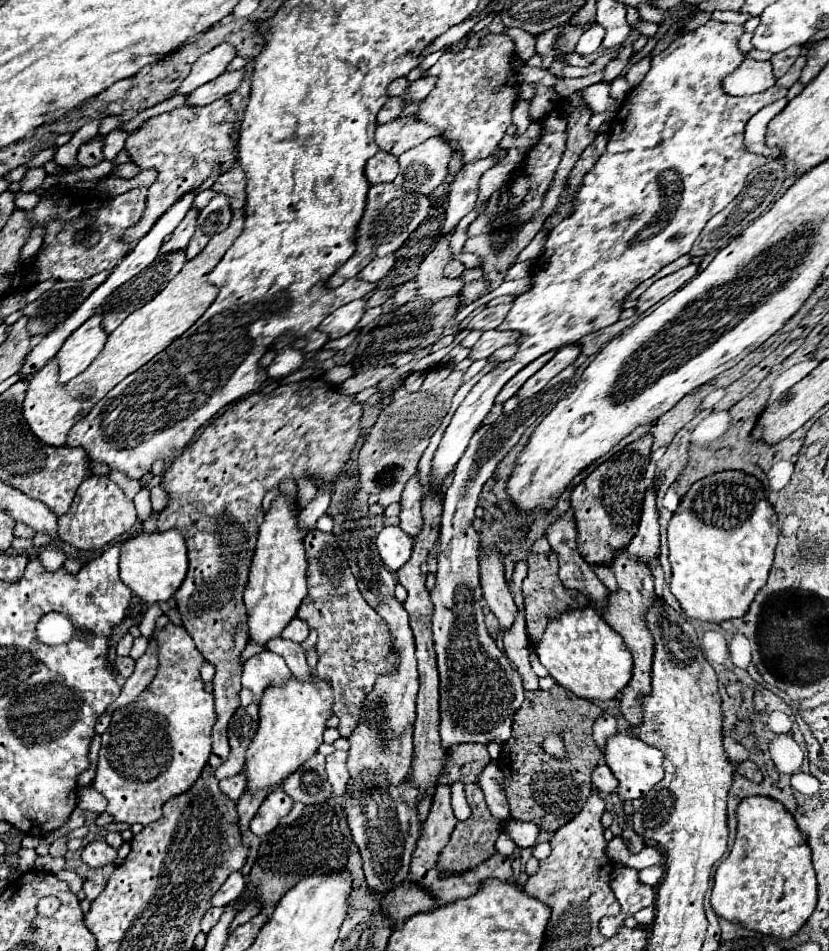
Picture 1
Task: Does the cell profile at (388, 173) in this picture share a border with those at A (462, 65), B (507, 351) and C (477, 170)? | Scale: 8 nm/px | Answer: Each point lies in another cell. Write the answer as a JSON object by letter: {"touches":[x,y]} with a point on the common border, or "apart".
{"A":"apart","B":"apart","C":"apart"}

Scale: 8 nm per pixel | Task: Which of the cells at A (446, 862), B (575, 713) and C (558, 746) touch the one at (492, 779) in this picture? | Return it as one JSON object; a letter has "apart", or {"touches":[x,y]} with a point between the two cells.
{"A":{"touches":[486,804]},"B":{"touches":[504,787]},"C":"apart"}

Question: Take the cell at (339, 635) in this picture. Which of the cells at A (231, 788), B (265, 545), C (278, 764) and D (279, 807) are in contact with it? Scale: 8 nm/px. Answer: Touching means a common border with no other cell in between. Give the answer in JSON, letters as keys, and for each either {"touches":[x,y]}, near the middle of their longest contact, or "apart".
{"A":"apart","B":{"touches":[306,573]},"C":{"touches":[331,689]},"D":"apart"}

